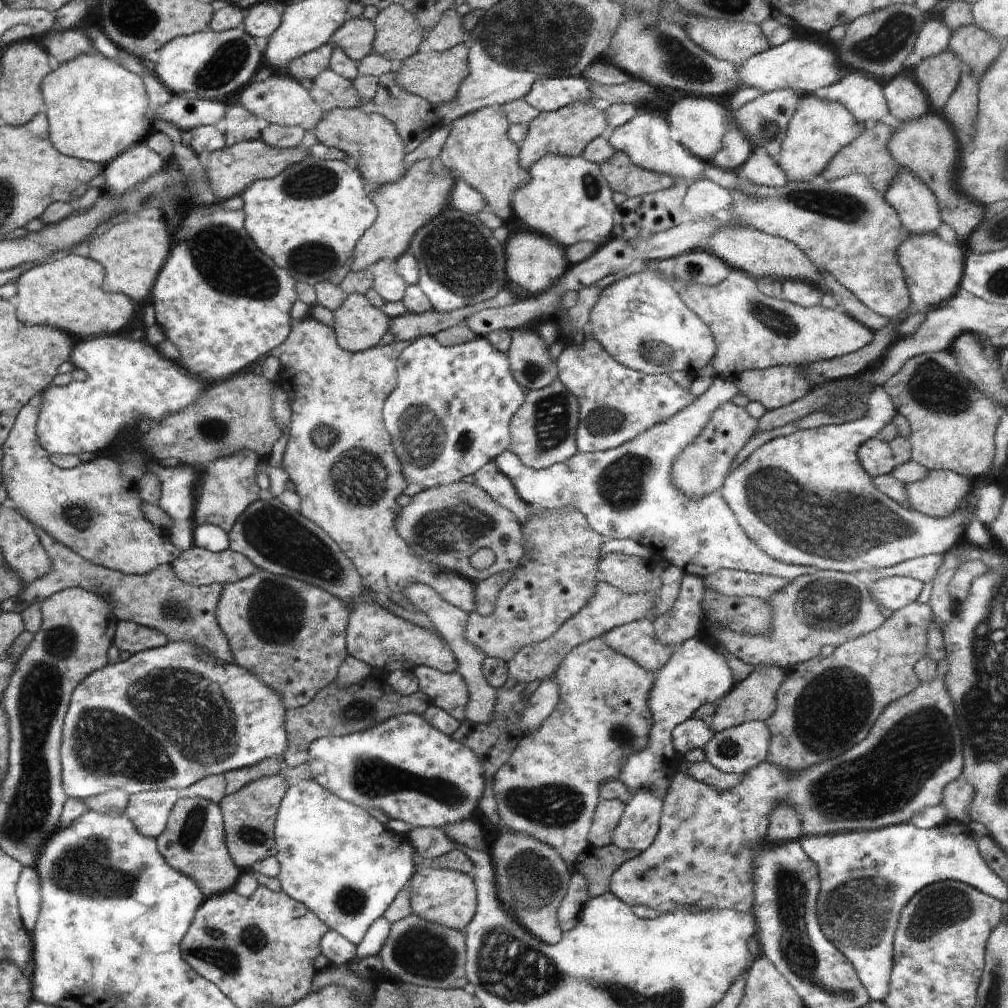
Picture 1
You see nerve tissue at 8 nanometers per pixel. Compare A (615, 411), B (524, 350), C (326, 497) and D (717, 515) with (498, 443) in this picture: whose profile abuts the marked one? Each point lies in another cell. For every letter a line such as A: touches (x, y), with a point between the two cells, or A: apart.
A: apart
B: touches (512, 375)
C: touches (383, 420)
D: touches (500, 452)

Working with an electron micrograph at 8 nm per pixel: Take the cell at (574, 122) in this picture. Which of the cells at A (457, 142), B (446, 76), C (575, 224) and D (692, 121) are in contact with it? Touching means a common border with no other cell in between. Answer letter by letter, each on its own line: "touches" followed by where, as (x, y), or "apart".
A: touches (518, 159)
B: apart
C: touches (553, 154)
D: apart

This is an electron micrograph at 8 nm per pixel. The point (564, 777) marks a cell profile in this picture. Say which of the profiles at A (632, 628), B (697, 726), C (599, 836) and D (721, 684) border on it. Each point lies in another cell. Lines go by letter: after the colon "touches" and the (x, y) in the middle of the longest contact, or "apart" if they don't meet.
A: touches (626, 656)
B: apart
C: touches (592, 821)
D: touches (648, 732)

